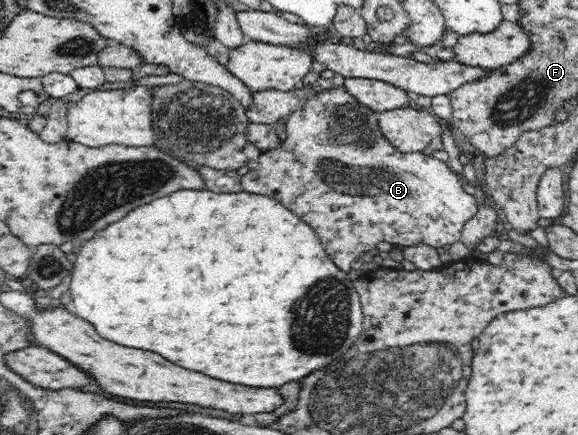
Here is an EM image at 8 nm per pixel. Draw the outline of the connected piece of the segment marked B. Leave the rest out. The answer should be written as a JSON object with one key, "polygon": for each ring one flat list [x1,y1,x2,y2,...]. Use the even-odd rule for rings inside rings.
{"polygon":[[343,87,310,93,303,109,285,117,283,147,262,152,257,169,249,170,241,179,242,191,275,198,309,223,317,231,329,259,345,273,355,259,383,241,403,248,419,243,438,248,461,241,464,225,479,211,476,204,479,195,469,195,463,190,461,176,432,155,399,153,380,133,377,115,357,103]]}

